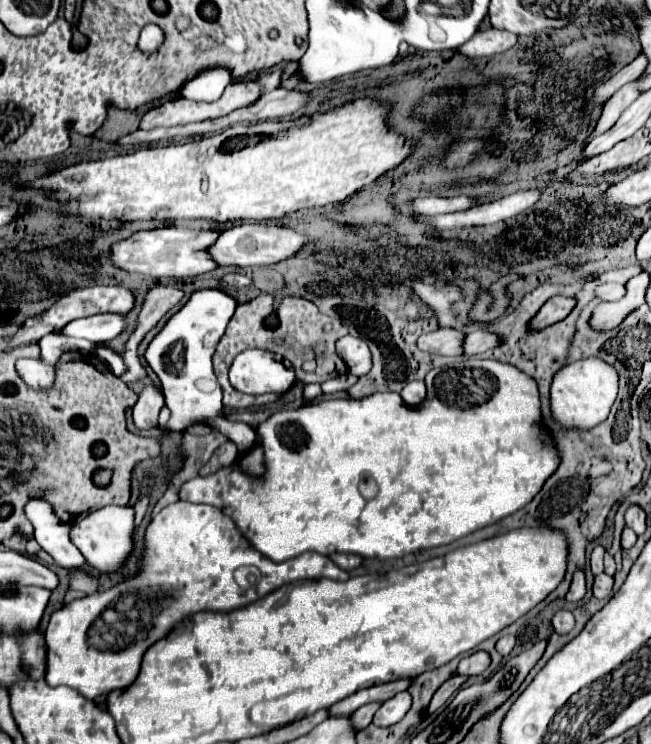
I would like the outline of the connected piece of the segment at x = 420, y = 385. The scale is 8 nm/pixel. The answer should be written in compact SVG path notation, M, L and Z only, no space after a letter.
M413 380L401 390L401 398L409 406L419 406L425 400L425 382L423 380Z

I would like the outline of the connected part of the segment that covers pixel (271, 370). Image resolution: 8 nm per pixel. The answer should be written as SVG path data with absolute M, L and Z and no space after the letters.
M245 350L231 366L231 384L245 394L279 394L295 384L295 370L289 360L283 360L267 350Z

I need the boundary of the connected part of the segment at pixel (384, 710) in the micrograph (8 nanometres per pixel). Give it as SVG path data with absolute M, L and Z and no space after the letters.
M399 692L393 698L385 700L383 706L377 710L373 724L381 726L381 728L389 728L397 722L403 720L403 716L409 712L411 708L411 694L409 692Z

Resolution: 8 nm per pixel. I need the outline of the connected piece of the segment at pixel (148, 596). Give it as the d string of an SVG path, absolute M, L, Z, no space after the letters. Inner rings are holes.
M179 500L175 504L165 506L147 526L143 538L143 554L135 576L115 584L111 590L73 600L51 616L45 632L45 642L47 642L45 680L49 686L61 686L61 684L69 686L91 700L101 694L109 694L113 690L125 690L139 676L145 650L149 650L153 642L165 638L173 630L173 626L181 624L189 614L199 610L205 612L239 610L293 580L317 580L317 578L331 578L331 580L345 582L349 580L349 574L339 566L333 566L333 562L327 556L321 556L317 552L305 552L285 562L273 562L249 544L249 540L237 530L235 522L227 514L223 514L223 510L217 510L215 506L191 504ZM239 566L257 566L261 572L261 582L247 590L239 588L237 582L233 580L233 572Z

